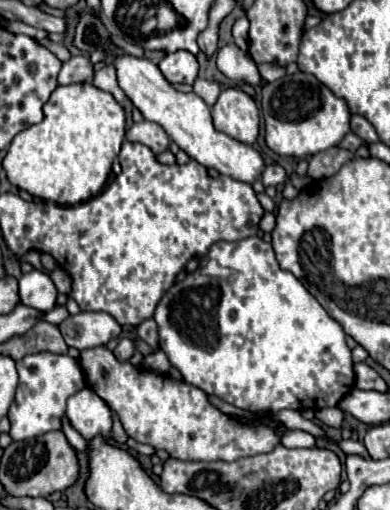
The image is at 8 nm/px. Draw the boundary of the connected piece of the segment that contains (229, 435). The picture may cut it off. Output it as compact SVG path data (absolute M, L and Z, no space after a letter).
M105 347L81 351L79 363L87 373L89 387L119 415L125 433L137 443L165 449L173 459L235 461L271 451L275 445L279 445L279 437L273 433L273 425L237 425L225 413L217 411L201 389L189 383L177 383L169 375L157 375L145 371L143 367L121 363Z

